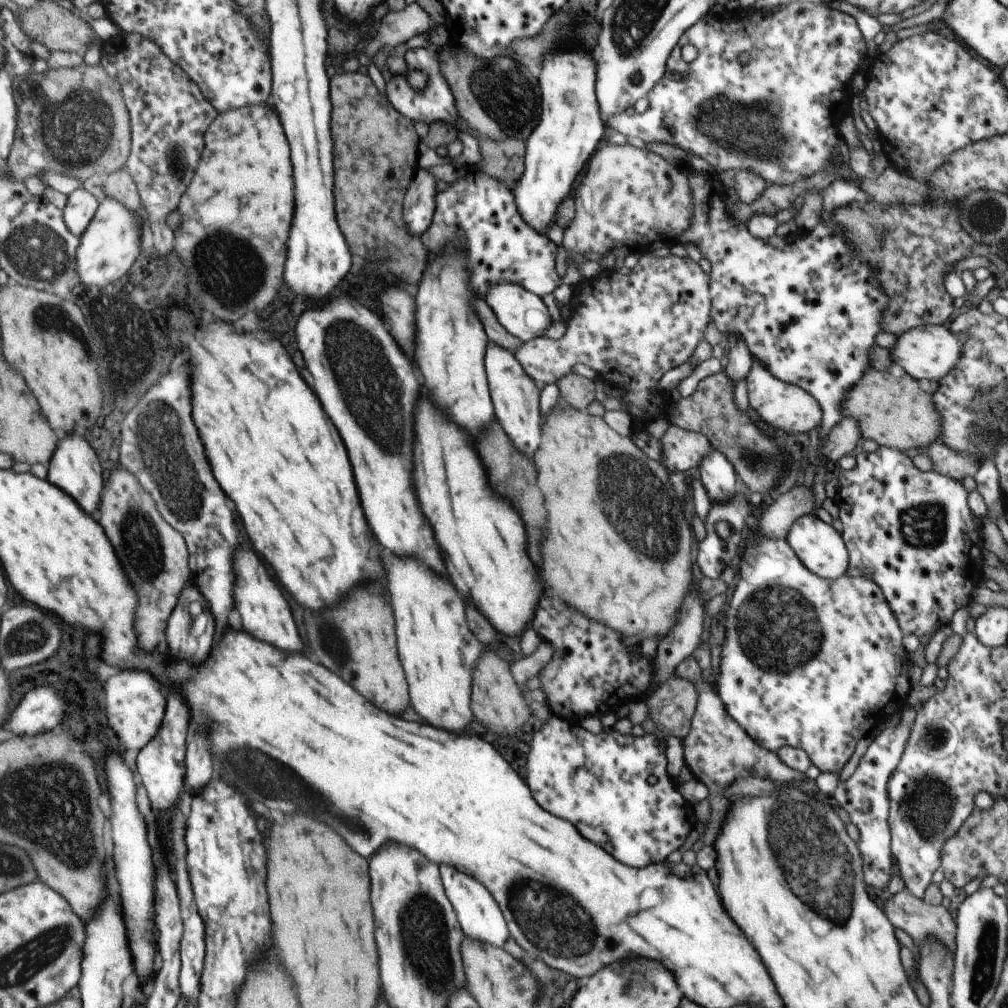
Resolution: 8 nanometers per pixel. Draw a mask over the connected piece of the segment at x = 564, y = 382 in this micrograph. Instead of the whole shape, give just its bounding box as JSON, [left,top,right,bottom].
[556,372,595,411]

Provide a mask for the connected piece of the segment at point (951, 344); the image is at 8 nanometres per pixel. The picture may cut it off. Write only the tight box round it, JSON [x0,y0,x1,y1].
[889,325,963,382]

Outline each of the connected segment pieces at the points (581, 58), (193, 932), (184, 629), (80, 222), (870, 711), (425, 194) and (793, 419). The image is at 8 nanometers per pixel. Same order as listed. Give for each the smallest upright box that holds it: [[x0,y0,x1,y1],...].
[[511,50,603,235],[181,910,205,999],[169,580,215,664],[63,187,100,236],[714,535,911,774],[403,168,436,234],[746,360,823,433]]

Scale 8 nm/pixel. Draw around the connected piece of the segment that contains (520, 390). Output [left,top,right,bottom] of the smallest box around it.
[484,342,539,456]

